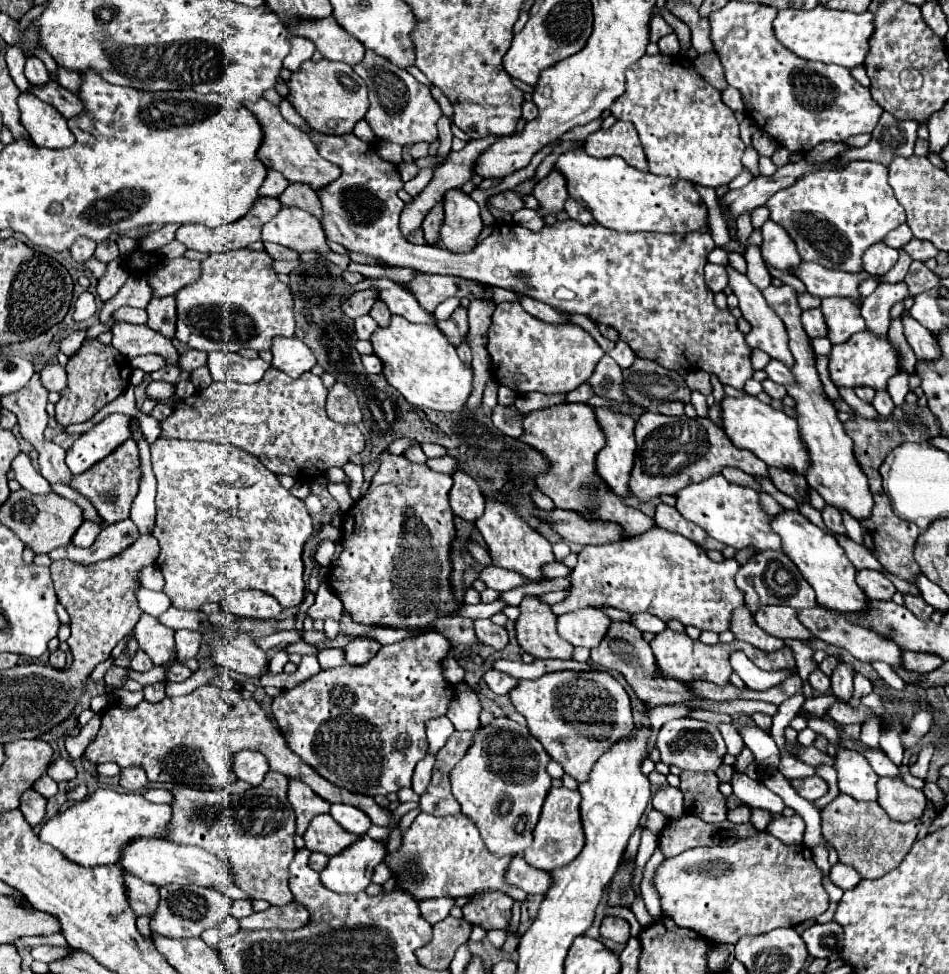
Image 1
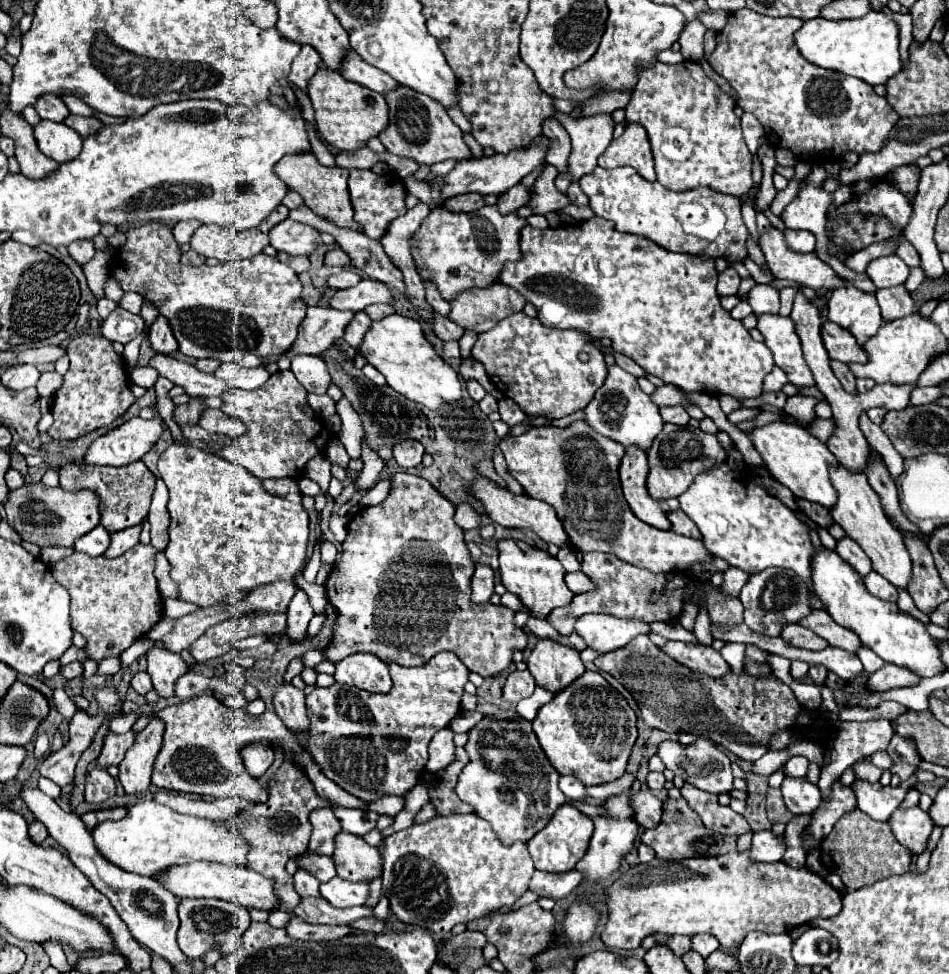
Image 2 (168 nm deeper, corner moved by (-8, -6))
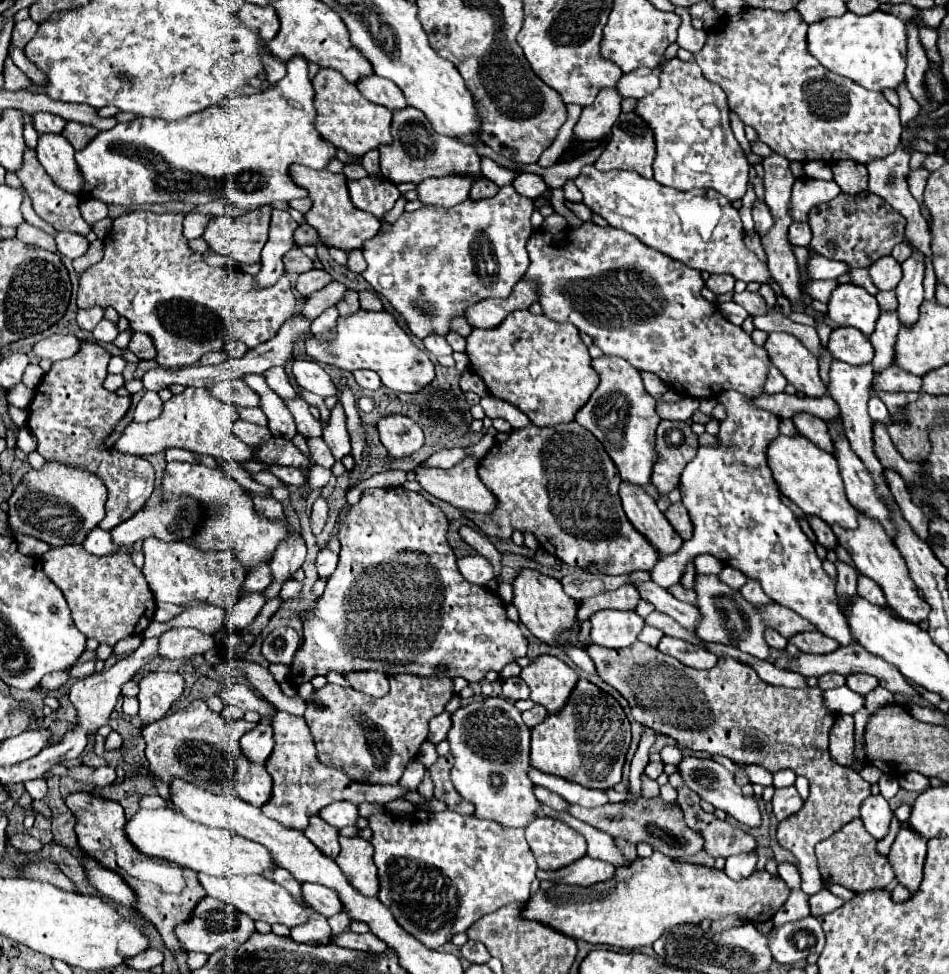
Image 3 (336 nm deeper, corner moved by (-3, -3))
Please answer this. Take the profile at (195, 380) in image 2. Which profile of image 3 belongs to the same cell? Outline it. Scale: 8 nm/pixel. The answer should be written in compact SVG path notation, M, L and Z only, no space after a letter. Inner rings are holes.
M224 380L214 386L210 386L212 396L216 396L222 402L230 402L244 408L260 408L260 396L246 386L244 380Z

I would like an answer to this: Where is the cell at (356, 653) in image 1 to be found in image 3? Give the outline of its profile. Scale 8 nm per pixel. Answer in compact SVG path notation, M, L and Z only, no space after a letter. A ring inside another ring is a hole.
M352 672L346 674L346 680L352 684L354 690L360 690L374 698L382 698L390 690L388 678L378 672Z

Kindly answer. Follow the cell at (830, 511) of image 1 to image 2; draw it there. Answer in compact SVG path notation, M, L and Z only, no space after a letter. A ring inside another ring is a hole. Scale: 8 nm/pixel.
M845 535L843 539L837 541L837 553L841 555L843 561L853 565L861 577L865 577L871 571L871 561L867 561L867 555L855 541L851 541L851 537Z

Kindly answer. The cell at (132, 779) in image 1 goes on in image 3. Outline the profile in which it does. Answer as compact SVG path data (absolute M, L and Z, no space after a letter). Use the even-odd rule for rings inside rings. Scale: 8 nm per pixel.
M150 672L140 680L140 712L138 716L142 722L156 722L160 720L172 706L172 702L182 694L184 690L184 678L180 674L170 672Z

